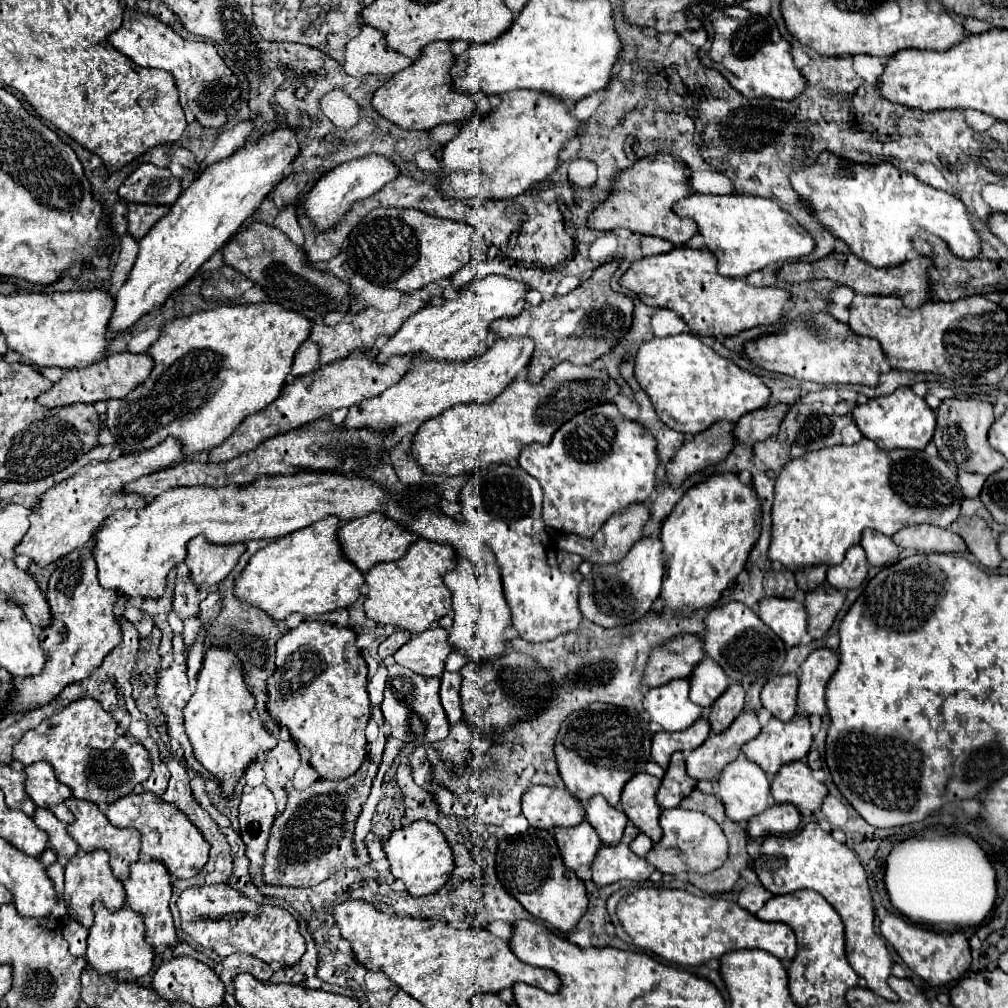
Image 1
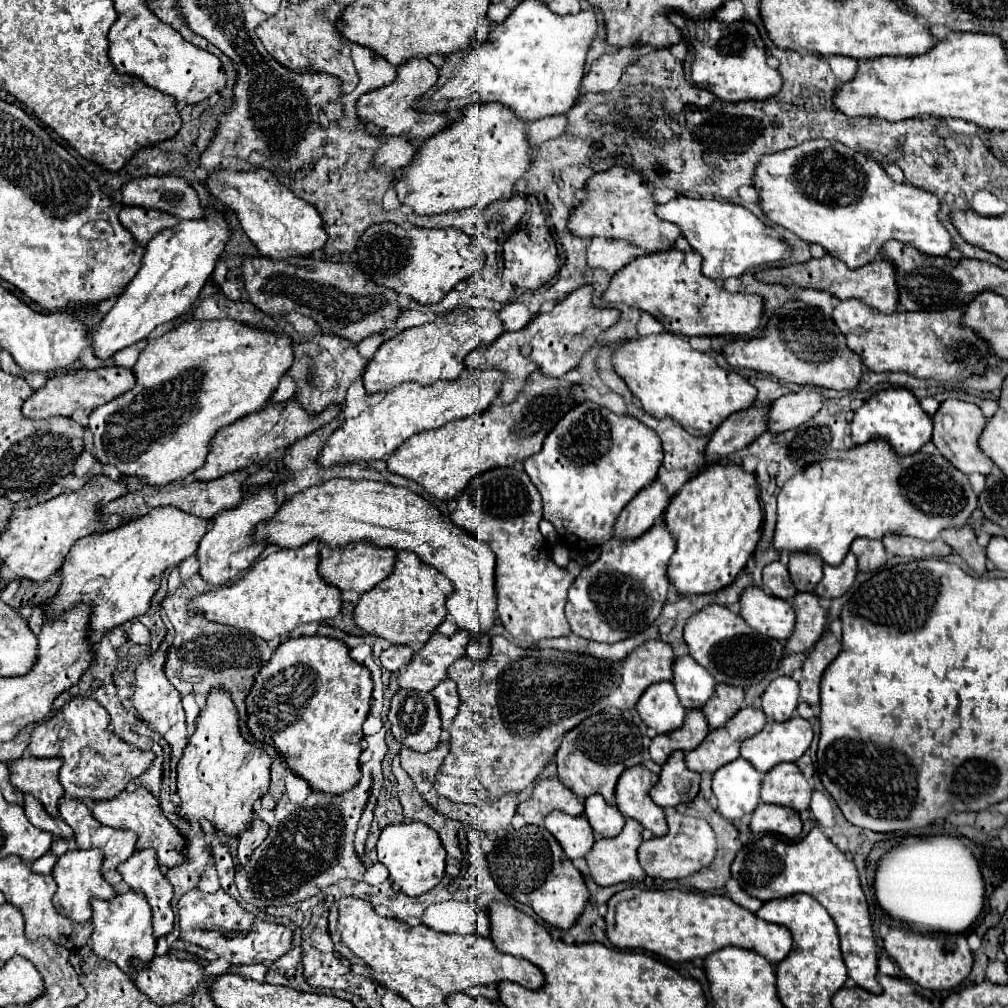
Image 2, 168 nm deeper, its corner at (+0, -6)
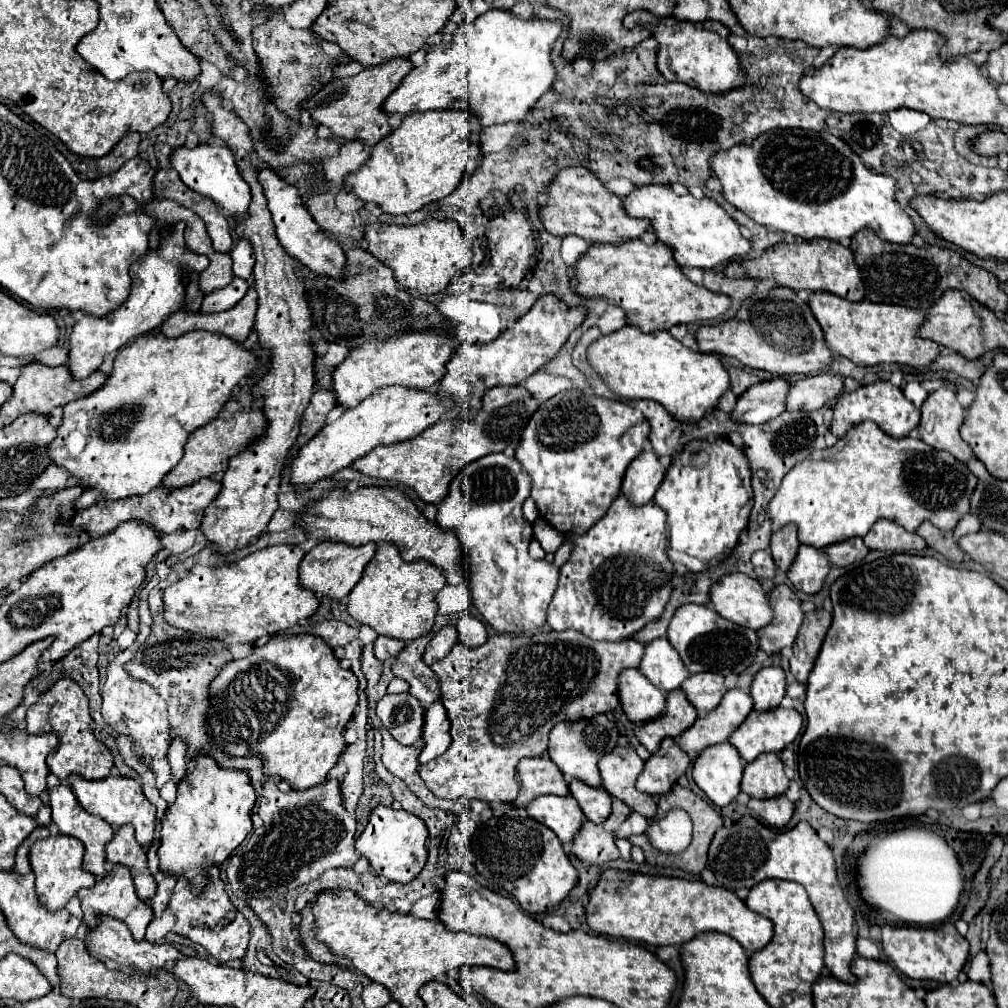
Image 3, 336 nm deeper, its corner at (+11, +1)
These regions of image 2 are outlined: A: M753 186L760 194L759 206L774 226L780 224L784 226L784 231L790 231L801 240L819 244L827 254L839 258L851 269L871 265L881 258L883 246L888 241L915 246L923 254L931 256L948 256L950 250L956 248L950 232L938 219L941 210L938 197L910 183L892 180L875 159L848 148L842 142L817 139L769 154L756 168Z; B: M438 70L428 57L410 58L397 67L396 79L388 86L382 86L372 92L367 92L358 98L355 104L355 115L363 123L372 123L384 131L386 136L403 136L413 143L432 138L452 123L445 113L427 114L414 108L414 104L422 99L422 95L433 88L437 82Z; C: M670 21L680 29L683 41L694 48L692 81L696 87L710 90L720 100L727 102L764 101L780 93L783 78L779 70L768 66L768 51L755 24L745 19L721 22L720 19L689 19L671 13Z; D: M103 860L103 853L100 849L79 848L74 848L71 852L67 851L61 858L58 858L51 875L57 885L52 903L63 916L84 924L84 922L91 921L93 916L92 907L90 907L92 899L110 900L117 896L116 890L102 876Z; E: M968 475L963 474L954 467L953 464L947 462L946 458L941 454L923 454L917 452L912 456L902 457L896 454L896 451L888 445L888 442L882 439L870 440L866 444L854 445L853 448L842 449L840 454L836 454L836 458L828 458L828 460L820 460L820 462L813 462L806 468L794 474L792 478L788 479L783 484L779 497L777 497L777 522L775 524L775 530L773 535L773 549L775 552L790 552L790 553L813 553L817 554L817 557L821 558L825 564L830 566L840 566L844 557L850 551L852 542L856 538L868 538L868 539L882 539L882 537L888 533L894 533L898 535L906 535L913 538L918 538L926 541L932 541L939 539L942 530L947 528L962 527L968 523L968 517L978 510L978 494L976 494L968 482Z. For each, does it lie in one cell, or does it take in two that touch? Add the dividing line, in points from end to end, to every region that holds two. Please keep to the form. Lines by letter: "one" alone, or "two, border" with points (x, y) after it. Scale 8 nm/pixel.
A: one
B: one
C: one
D: one
E: one

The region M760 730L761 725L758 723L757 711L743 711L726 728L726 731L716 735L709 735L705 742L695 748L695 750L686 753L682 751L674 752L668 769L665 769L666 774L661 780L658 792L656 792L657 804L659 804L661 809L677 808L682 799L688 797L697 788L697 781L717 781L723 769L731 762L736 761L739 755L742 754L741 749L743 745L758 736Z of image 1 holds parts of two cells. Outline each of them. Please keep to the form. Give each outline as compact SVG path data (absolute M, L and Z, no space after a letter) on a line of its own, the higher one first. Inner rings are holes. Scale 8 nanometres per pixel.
M743 711L726 728L726 731L716 735L709 735L705 742L698 746L698 748L686 752L685 765L687 774L696 781L717 781L723 769L728 764L731 764L731 762L736 761L739 755L742 754L741 749L743 745L747 744L755 736L758 736L760 730L761 725L758 723L757 711Z
M676 751L671 756L666 774L662 778L656 801L661 809L674 809L679 807L682 799L688 797L697 788L696 780L693 780L686 771L685 755L682 751Z

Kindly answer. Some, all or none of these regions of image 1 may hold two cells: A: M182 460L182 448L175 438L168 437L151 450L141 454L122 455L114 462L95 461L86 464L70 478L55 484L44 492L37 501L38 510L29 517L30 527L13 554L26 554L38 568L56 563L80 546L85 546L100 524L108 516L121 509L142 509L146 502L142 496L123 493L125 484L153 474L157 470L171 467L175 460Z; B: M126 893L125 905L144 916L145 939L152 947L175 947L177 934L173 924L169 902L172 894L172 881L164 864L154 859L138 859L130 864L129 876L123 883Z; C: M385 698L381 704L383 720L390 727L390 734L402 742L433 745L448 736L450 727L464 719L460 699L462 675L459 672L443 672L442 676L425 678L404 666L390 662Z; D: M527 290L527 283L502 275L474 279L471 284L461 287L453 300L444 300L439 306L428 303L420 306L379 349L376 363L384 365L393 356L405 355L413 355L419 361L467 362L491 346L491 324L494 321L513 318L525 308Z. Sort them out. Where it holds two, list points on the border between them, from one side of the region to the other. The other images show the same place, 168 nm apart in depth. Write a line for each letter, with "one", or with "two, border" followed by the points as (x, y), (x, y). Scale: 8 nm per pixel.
A: one
B: one
C: two, border (439, 677), (438, 694), (449, 724)
D: one

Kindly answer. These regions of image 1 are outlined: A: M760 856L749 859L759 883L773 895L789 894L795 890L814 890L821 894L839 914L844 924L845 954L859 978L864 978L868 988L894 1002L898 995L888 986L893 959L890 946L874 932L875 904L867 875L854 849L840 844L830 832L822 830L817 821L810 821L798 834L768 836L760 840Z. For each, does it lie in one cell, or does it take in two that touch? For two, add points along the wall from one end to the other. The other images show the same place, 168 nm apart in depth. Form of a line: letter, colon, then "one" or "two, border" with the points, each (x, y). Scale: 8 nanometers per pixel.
A: one

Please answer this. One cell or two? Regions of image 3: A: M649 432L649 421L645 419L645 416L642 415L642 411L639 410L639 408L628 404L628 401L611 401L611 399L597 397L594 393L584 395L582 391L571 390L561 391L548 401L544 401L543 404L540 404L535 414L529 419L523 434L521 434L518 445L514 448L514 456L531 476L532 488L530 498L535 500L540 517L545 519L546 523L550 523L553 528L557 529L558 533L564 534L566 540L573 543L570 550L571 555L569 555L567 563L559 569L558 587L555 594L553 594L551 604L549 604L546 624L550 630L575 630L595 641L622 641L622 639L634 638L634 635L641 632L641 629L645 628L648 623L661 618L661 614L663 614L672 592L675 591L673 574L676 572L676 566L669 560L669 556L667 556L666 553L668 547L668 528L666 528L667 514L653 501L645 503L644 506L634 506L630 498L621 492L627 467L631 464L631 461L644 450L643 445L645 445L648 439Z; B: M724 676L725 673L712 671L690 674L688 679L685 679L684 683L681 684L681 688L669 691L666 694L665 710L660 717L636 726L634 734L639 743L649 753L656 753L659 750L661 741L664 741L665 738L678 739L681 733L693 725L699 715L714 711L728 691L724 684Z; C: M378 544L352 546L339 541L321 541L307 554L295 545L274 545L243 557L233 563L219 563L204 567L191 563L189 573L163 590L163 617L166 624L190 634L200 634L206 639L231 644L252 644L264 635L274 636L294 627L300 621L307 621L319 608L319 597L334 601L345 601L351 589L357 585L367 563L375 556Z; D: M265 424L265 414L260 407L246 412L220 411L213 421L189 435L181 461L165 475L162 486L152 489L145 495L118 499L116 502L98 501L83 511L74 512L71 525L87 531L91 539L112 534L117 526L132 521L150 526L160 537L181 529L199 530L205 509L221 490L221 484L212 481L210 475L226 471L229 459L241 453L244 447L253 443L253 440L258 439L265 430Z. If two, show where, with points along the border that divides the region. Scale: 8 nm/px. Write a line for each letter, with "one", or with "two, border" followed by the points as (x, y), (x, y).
A: two, border (620, 491), (612, 500), (608, 509), (585, 532), (563, 533)
B: two, border (679, 688), (684, 692), (687, 700), (699, 714)
C: two, border (304, 554), (298, 564), (298, 582), (318, 597)
D: two, border (208, 478), (200, 478), (180, 488), (168, 489), (162, 486)

